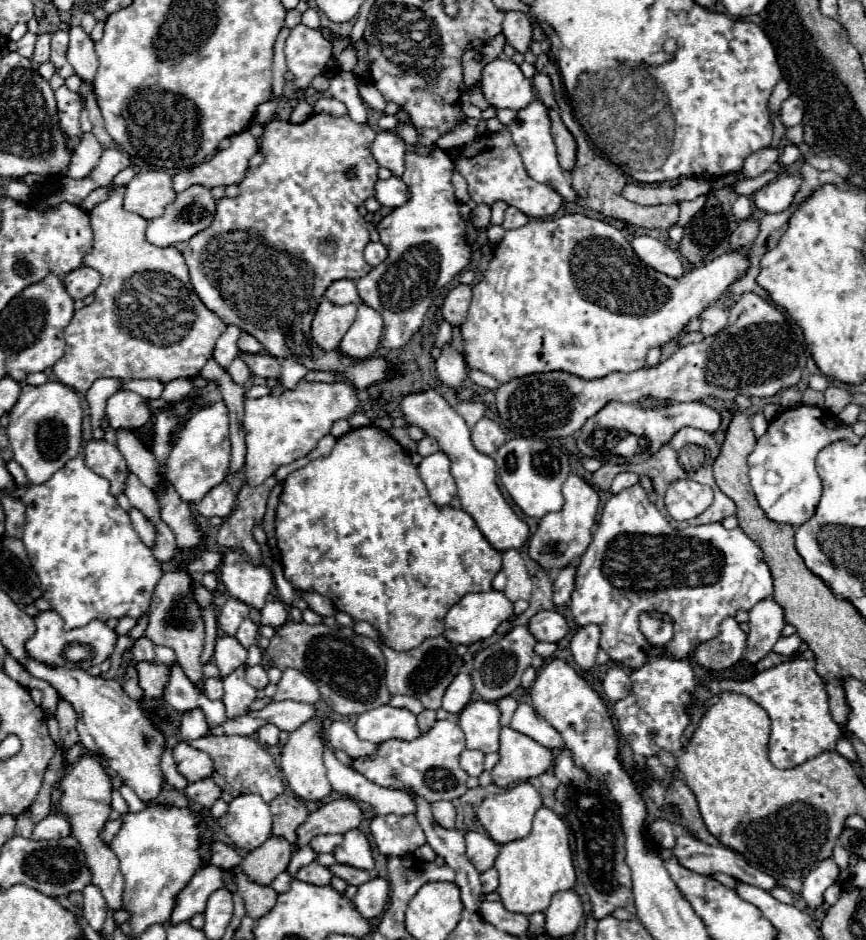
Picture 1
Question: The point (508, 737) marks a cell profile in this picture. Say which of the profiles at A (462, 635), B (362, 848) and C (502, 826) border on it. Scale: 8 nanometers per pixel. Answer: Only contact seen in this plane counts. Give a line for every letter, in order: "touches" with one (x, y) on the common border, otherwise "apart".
A: apart
B: apart
C: touches (515, 783)

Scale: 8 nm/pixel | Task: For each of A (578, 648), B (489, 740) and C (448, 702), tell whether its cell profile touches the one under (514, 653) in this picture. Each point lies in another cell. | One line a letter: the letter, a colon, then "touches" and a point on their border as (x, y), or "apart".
A: apart
B: touches (486, 700)
C: touches (471, 681)

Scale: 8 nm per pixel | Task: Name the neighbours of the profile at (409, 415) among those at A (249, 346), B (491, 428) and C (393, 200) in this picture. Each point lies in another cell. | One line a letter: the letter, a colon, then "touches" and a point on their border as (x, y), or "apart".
A: apart
B: touches (475, 446)
C: apart

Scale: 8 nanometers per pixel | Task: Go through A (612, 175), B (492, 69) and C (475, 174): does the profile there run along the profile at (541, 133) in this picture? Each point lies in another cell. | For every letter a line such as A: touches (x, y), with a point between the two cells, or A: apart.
A: touches (573, 186)
B: touches (527, 105)
C: touches (526, 170)

